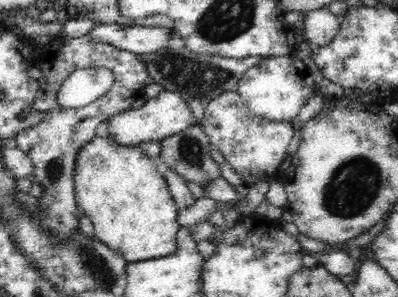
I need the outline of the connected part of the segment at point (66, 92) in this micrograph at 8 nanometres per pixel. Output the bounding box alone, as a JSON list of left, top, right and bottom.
[56,66,113,109]

